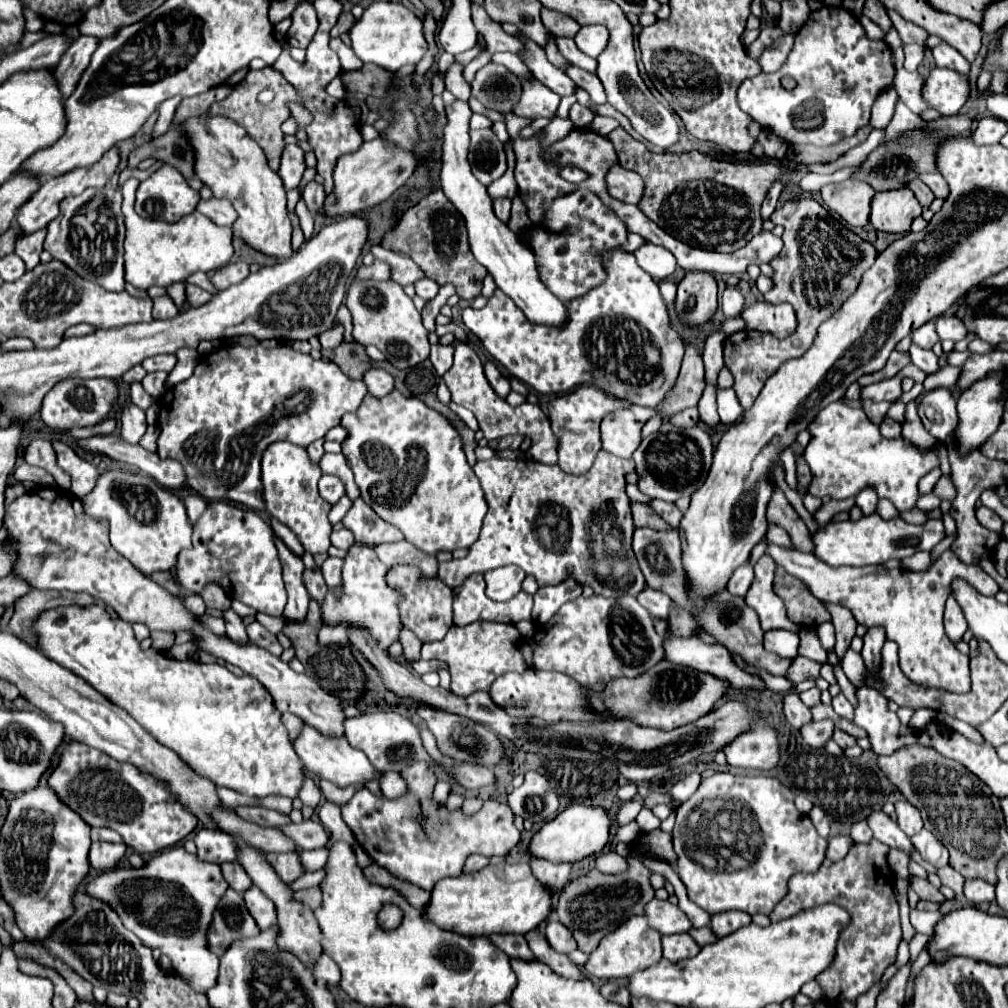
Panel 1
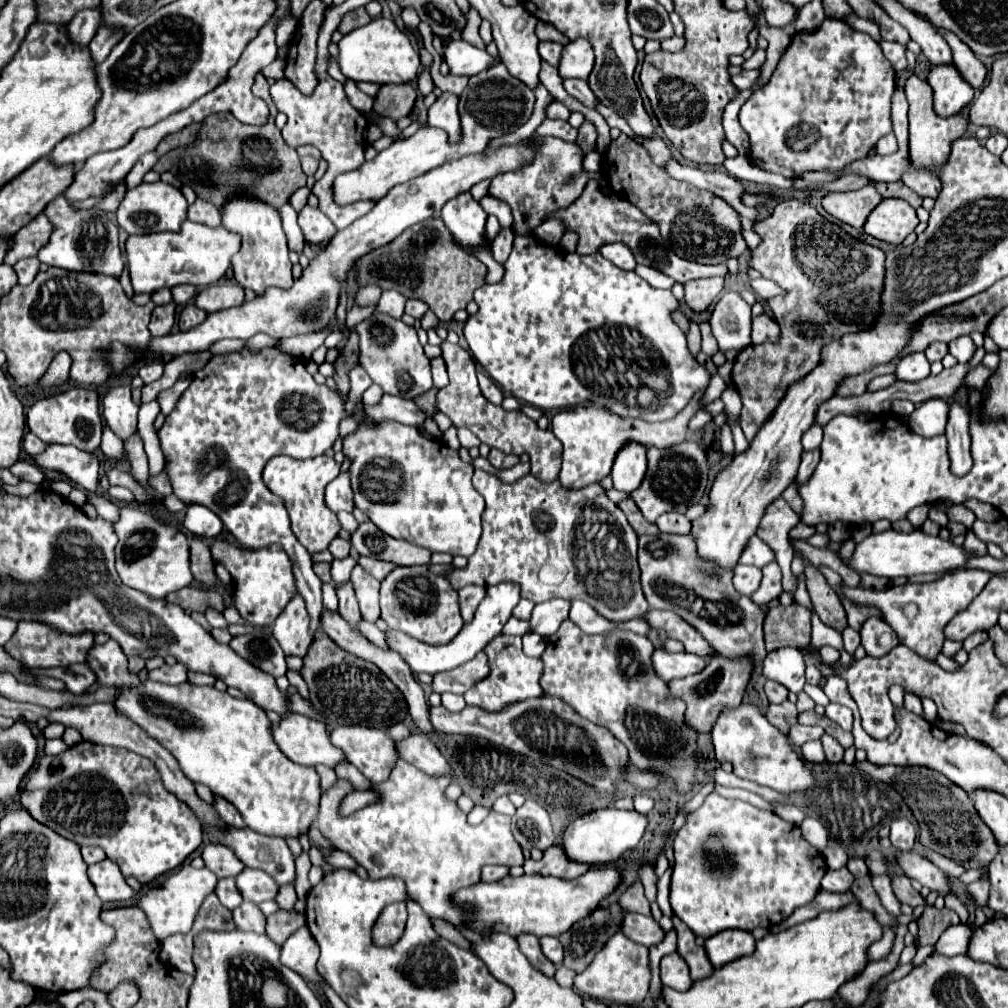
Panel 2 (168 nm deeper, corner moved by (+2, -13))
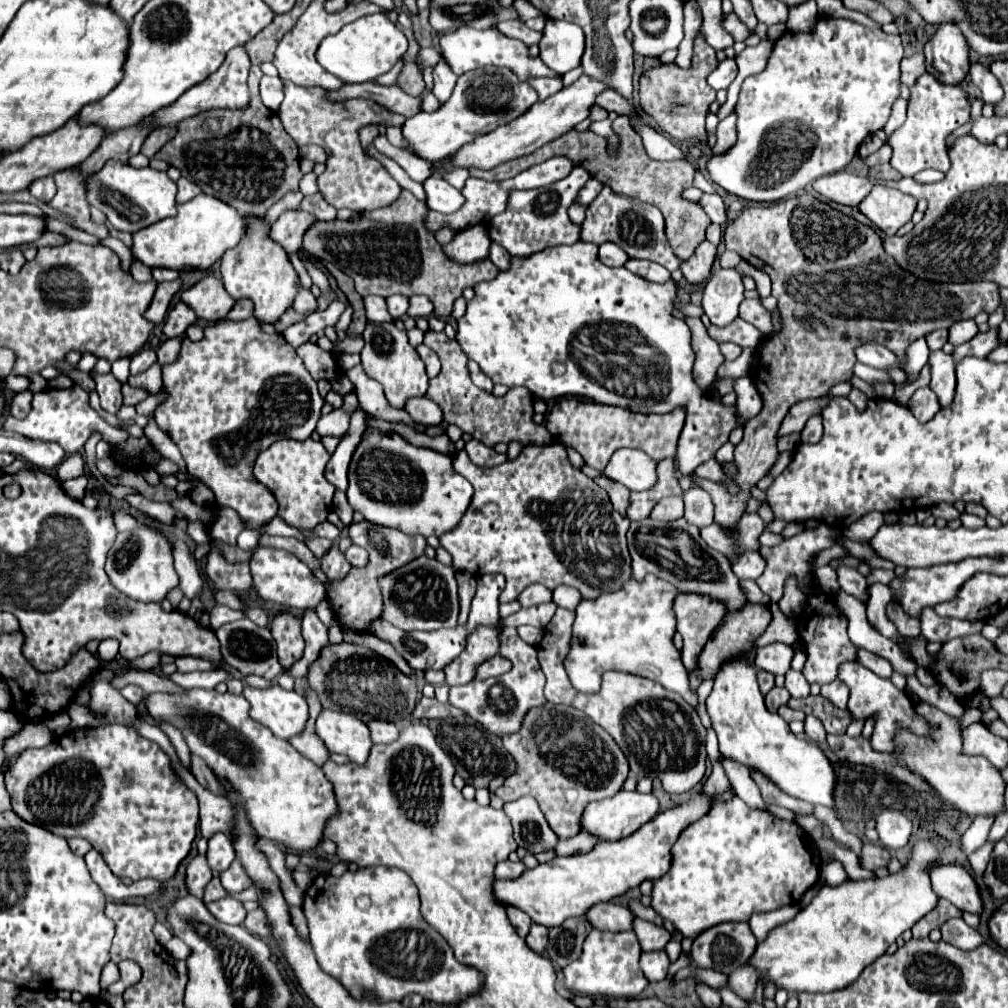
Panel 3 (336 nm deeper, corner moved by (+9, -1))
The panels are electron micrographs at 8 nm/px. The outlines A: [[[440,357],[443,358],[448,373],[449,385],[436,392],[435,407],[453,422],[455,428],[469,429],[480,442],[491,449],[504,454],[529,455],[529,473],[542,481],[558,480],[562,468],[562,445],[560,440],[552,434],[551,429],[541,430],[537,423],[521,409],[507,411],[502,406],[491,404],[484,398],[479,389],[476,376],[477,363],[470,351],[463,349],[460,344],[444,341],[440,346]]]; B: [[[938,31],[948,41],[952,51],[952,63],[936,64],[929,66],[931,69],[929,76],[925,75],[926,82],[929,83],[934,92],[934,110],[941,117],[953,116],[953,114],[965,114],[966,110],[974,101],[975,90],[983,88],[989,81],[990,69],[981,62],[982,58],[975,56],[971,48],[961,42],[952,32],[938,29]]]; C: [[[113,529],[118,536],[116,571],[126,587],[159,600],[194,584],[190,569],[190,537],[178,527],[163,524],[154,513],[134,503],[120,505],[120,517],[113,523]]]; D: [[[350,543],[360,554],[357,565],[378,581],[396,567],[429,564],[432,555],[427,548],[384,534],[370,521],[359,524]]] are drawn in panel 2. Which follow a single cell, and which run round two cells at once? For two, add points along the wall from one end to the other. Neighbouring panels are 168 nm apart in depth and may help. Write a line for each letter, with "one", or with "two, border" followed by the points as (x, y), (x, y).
A: one
B: two, border (952, 63), (955, 64), (960, 75), (973, 89)
C: one
D: two, border (360, 556), (364, 555), (381, 559), (385, 562), (390, 562), (395, 567)

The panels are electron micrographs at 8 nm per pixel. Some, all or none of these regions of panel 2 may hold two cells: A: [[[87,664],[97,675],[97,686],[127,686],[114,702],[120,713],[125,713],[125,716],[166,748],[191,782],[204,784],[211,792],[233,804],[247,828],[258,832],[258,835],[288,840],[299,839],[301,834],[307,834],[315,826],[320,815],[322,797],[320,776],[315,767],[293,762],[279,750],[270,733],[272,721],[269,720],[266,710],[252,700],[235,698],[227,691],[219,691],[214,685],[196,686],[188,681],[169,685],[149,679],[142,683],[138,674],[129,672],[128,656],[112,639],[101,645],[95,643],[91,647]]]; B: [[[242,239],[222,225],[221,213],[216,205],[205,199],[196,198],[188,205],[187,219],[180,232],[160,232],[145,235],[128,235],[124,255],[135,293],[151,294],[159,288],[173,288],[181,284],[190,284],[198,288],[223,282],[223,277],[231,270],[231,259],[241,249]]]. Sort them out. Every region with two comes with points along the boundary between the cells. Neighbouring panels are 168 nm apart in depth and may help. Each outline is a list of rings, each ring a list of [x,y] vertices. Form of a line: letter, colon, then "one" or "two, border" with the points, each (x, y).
A: one
B: two, border (187, 219), (211, 226), (221, 225)

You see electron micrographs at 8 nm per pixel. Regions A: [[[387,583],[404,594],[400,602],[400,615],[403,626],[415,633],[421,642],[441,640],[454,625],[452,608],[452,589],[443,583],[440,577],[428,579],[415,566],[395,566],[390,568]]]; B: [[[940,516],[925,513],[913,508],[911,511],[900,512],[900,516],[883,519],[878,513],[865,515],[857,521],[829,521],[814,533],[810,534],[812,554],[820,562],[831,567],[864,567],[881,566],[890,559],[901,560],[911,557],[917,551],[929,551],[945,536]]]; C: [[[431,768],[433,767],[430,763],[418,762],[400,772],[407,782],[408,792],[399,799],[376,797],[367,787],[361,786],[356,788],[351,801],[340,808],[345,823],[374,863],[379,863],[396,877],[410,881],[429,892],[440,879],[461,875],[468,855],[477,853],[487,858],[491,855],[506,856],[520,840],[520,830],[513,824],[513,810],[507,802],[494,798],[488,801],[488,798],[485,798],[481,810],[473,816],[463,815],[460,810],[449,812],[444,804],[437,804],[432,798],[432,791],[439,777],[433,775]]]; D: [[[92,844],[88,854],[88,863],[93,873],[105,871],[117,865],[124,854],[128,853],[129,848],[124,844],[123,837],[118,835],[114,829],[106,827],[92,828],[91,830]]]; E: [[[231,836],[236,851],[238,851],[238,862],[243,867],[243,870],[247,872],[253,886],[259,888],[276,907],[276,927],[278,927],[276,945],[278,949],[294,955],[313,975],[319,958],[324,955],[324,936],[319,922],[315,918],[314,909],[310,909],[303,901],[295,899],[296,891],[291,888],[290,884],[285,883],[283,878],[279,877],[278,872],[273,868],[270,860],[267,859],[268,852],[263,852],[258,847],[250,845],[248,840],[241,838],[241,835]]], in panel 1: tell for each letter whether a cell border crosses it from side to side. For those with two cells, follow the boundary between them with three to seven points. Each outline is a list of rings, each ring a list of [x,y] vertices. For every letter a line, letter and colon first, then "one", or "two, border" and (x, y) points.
A: one
B: two, border (900, 515), (906, 522), (913, 524), (922, 524), (933, 516)
C: one
D: two, border (92, 842), (96, 840), (123, 842)
E: one

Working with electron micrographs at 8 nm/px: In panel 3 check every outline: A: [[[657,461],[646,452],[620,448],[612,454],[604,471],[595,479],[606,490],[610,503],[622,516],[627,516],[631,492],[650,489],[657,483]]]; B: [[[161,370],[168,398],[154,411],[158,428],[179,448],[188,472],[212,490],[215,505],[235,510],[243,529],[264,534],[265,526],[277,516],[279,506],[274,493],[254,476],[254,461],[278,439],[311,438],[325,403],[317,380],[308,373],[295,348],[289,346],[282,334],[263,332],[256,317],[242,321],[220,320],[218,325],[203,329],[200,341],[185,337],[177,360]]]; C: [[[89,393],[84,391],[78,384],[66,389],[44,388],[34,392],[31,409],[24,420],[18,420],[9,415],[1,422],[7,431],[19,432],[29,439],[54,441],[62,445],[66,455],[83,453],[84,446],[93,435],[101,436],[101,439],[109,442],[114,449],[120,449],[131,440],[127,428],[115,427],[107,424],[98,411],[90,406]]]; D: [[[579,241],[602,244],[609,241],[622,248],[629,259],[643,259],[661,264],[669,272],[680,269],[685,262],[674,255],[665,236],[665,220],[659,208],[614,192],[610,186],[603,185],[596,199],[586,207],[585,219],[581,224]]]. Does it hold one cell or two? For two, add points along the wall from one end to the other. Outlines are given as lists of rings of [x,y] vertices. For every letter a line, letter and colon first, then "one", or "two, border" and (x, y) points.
A: two, border (601, 474), (614, 481), (618, 481), (631, 491)
B: one
C: one
D: one

